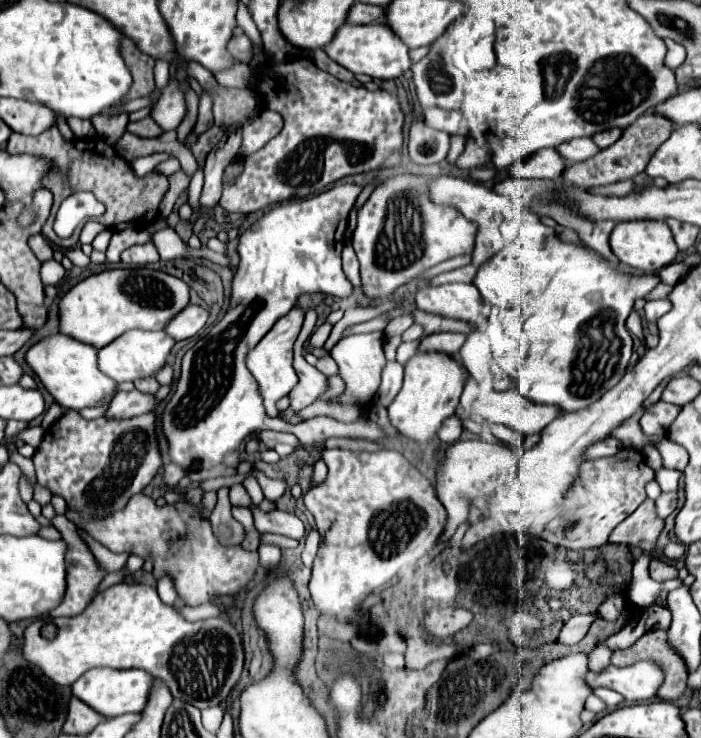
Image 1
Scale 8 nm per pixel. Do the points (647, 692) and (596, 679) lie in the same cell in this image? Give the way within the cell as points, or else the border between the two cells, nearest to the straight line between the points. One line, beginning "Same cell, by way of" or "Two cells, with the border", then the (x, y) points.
Same cell, by way of (625, 679)

